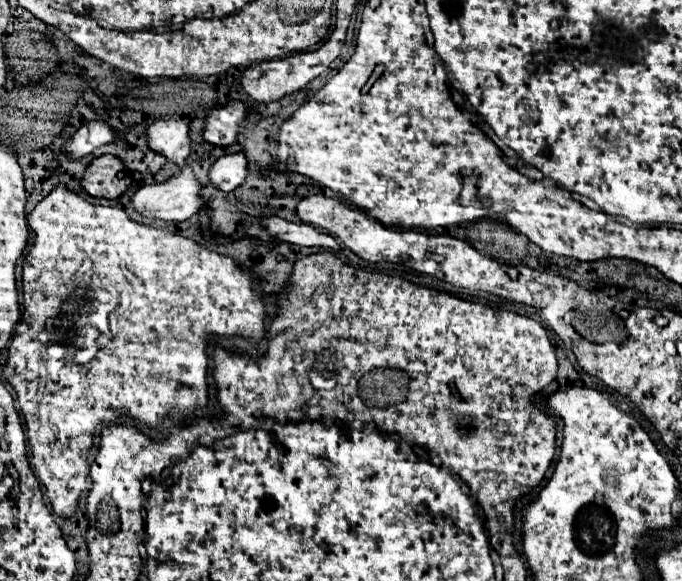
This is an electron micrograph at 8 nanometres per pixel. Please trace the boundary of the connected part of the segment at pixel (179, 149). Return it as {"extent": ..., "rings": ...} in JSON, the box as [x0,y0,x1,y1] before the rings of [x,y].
{"extent":[146,120,192,166],"rings":[[[154,120],[146,128],[148,146],[178,166],[184,166],[184,160],[192,152],[192,140],[190,140],[190,128],[184,120]]]}

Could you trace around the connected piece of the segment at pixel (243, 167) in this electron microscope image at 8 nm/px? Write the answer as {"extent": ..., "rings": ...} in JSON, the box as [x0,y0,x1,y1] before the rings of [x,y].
{"extent":[210,152,248,192],"rings":[[[244,152],[222,156],[210,170],[210,180],[224,192],[234,192],[248,176],[248,158]]]}

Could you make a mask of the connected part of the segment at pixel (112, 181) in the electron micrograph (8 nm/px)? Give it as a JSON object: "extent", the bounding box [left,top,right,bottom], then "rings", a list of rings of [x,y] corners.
{"extent":[82,154,134,200],"rings":[[[102,154],[94,158],[82,178],[82,186],[90,196],[110,200],[116,200],[126,194],[132,182],[134,176],[130,174],[130,170],[118,156],[112,154]]]}

